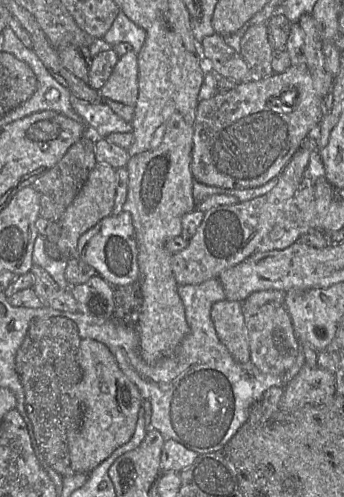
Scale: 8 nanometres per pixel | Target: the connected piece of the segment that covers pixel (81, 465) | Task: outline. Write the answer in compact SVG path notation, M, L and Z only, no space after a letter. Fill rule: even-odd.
M83 339L79 345L78 363L82 378L75 386L75 396L83 404L83 421L69 442L71 468L89 474L134 434L143 398L137 386L122 372L109 350L101 342Z

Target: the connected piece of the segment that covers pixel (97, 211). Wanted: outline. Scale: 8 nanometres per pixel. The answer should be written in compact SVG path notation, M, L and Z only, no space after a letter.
M96 163L77 196L58 220L61 232L57 246L64 259L78 258L77 245L80 236L112 214L116 186L116 169L106 164Z

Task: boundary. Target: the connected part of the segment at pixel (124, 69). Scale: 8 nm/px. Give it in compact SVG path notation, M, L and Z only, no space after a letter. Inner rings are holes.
M134 51L119 57L109 79L98 90L102 99L134 106L138 98L138 59Z

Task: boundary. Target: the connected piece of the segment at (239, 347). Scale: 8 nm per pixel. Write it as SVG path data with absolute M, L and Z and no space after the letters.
M224 299L213 304L211 319L220 341L239 363L250 361L248 332L242 303Z

